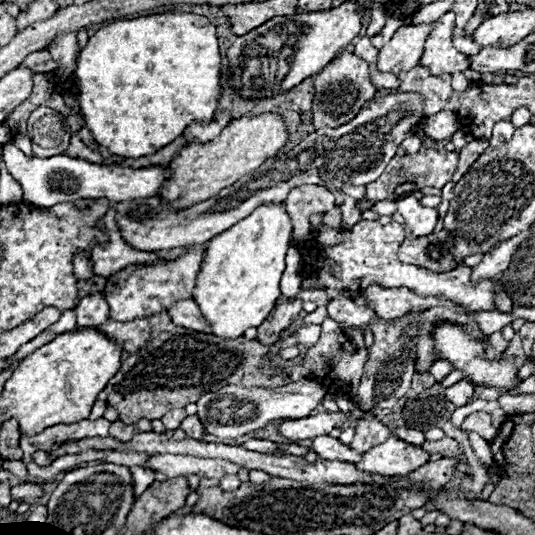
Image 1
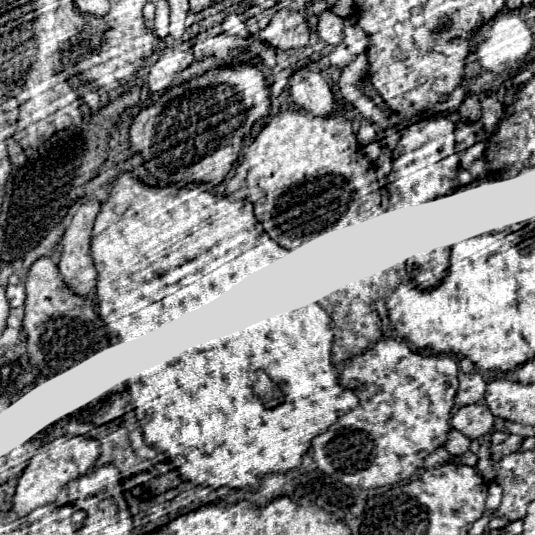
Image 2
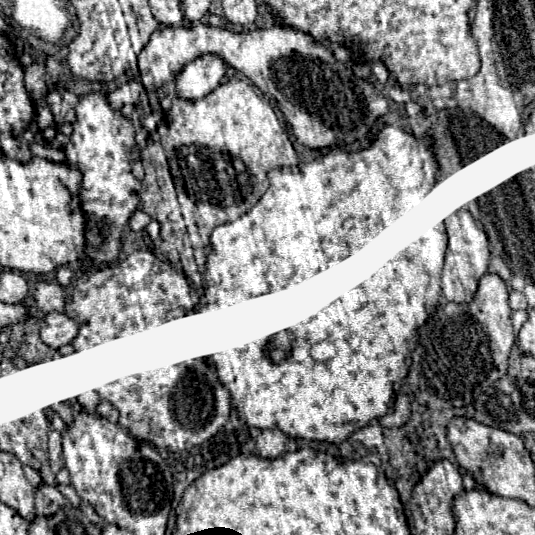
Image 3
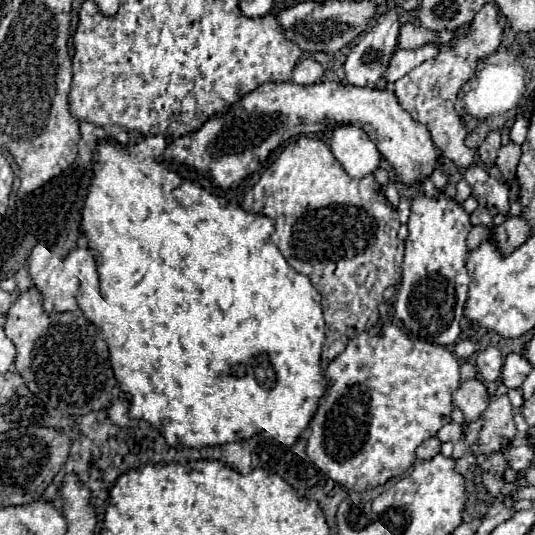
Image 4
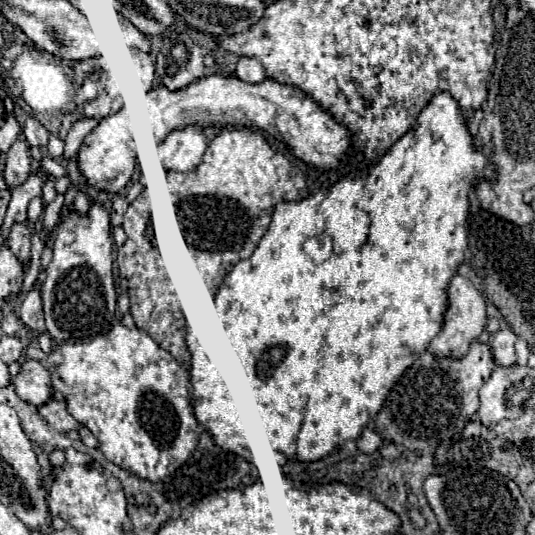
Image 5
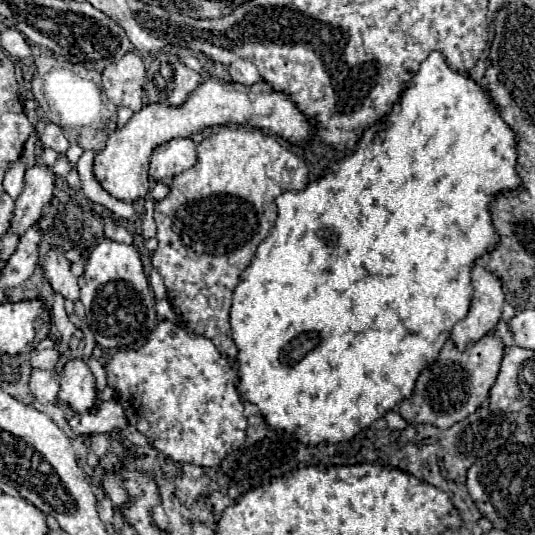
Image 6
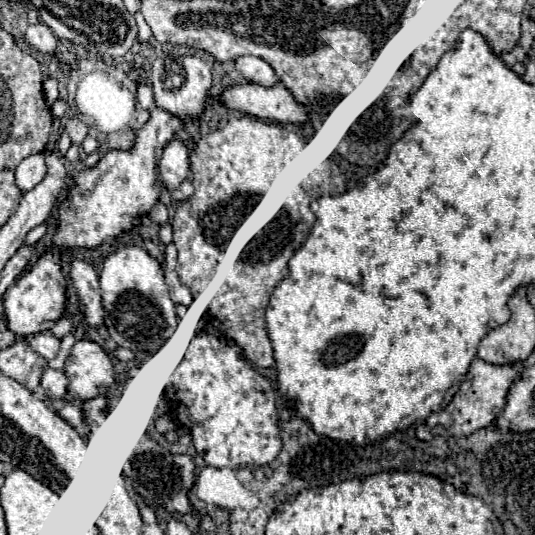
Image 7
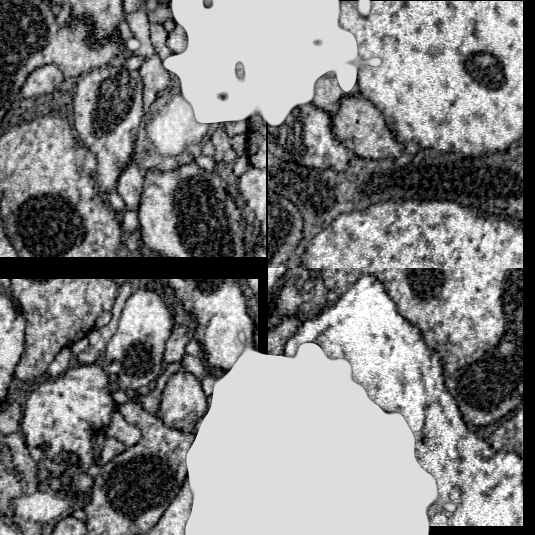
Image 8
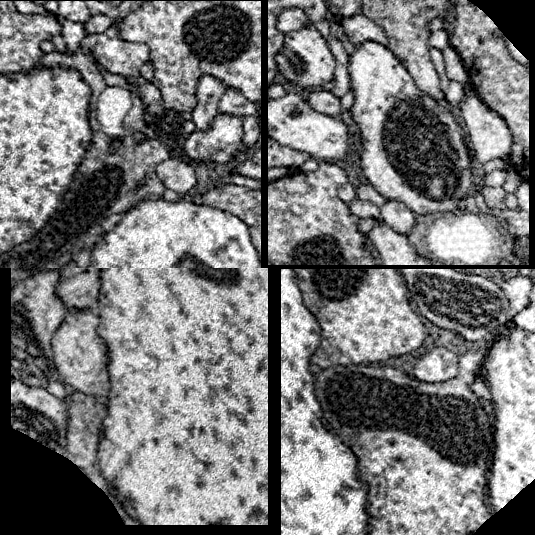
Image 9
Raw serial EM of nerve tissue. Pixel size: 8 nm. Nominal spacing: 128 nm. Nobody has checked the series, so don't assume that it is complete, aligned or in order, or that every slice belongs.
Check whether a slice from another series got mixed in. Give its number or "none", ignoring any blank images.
1

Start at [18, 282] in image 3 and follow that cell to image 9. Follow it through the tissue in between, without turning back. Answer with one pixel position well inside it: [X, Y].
[293, 18]

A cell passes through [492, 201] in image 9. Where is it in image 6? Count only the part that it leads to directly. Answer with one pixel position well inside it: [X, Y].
[53, 138]

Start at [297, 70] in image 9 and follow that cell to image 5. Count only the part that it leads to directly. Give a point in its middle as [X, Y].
[32, 386]

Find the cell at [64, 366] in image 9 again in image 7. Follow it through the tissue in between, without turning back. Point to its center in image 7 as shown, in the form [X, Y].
[510, 343]

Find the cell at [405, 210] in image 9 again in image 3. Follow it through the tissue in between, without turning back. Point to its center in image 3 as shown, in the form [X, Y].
[198, 79]

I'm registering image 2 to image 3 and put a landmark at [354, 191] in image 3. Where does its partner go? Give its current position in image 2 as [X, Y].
[170, 217]

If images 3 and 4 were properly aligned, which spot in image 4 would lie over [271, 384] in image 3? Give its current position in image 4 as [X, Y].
[272, 416]

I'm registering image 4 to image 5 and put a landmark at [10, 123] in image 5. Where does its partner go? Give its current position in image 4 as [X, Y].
[516, 141]

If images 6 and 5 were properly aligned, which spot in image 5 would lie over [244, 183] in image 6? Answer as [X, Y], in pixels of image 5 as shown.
[243, 186]

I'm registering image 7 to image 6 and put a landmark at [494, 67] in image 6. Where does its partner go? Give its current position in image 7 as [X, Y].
[522, 70]

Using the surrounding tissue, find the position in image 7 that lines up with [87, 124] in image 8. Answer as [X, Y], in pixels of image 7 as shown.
[206, 115]

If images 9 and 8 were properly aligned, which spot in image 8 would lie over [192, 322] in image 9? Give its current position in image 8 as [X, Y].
[426, 27]

